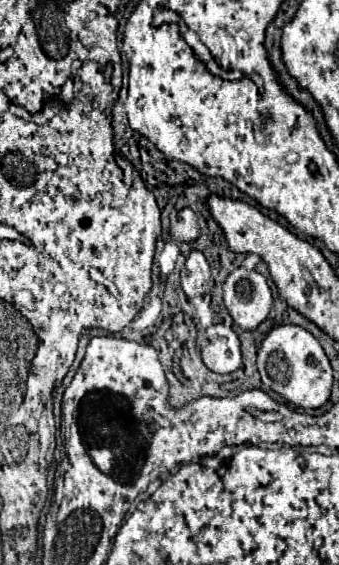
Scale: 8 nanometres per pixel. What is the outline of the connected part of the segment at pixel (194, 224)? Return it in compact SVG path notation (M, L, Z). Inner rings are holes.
M186 207L178 213L178 221L172 225L172 237L176 241L190 243L200 235L198 217L194 211Z

